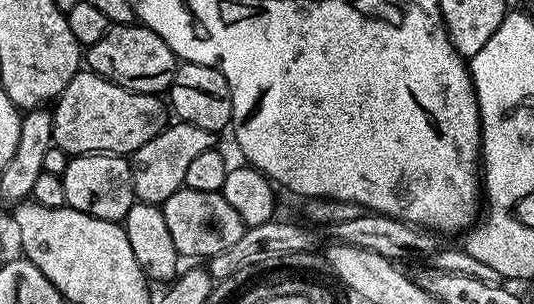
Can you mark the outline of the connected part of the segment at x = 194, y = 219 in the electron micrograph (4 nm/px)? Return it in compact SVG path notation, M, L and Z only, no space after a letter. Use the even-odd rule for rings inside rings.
M184 186L180 191L171 193L161 207L163 217L167 221L167 229L171 232L171 241L175 241L178 256L194 255L194 260L205 261L210 257L223 253L223 249L231 249L239 237L243 237L246 225L227 205L220 191L203 193Z

